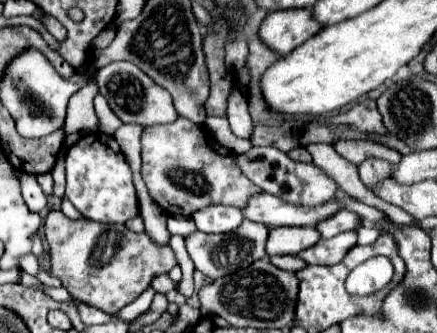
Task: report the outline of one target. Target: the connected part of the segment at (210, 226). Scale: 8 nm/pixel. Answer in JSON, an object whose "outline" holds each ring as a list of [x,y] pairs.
{"outline":[[[215,204],[209,208],[201,208],[191,214],[191,220],[195,222],[197,230],[201,232],[215,232],[215,234],[229,234],[235,232],[243,222],[243,212],[233,206]]]}

